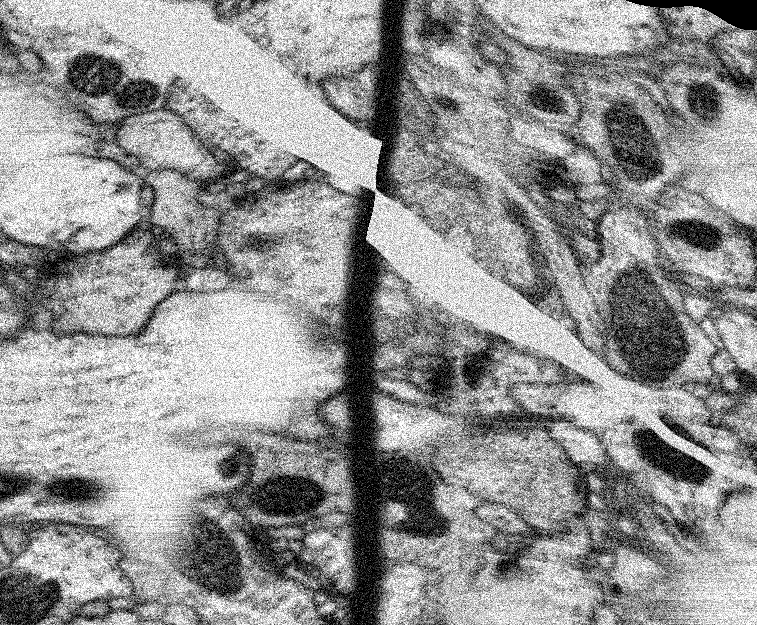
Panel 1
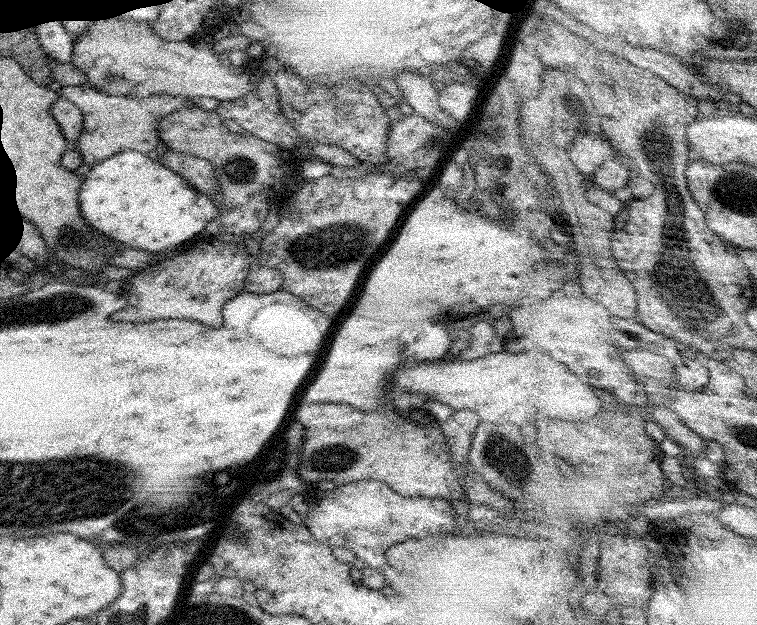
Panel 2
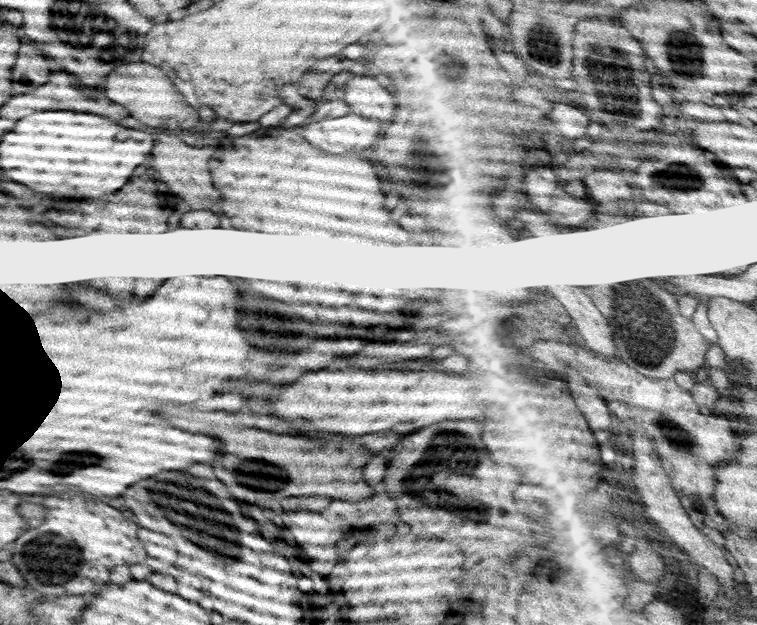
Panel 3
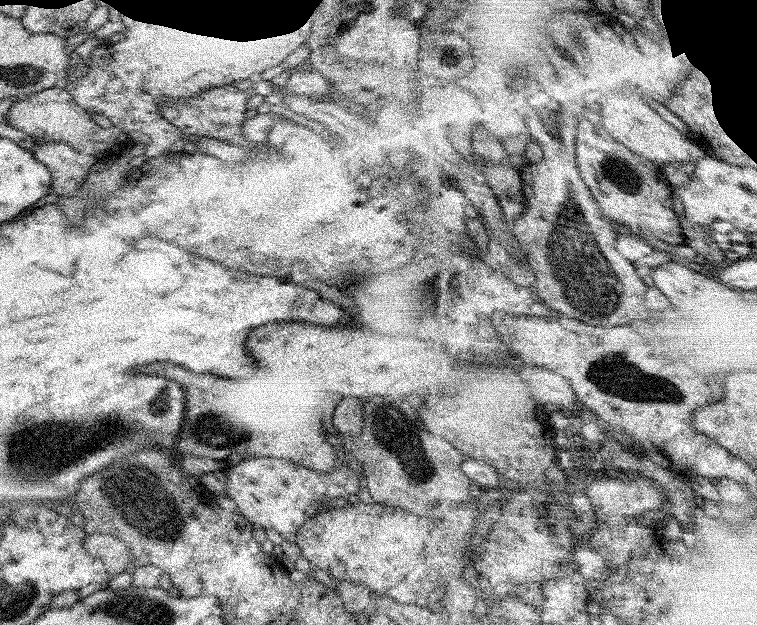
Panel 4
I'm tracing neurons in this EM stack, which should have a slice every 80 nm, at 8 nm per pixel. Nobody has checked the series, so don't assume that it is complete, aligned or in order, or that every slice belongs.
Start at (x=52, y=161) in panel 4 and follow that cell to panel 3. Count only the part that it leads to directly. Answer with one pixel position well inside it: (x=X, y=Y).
(x=183, y=168)

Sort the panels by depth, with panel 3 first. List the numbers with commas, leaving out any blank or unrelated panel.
3, 1, 4, 2

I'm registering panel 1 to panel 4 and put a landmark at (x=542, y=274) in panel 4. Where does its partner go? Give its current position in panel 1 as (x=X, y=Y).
(x=597, y=320)

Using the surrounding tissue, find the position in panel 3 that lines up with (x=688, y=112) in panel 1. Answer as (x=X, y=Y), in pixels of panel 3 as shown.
(x=669, y=61)

